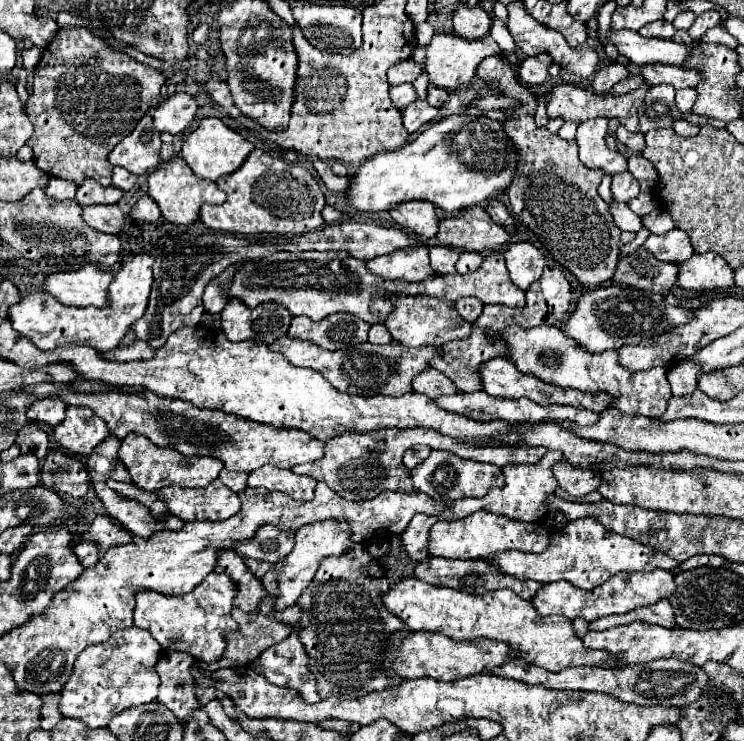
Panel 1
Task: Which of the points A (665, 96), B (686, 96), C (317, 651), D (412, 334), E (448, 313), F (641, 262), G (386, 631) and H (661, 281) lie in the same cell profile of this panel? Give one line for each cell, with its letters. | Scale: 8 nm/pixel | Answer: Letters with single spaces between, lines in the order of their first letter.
A
B
C G
D E
F H

